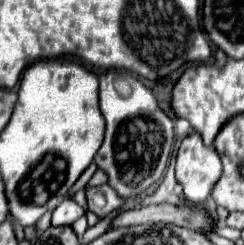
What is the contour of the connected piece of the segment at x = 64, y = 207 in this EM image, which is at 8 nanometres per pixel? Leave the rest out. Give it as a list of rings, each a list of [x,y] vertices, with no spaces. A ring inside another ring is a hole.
[[[64,200],[54,212],[52,212],[52,226],[72,226],[80,216],[84,216],[84,208],[76,202]]]

